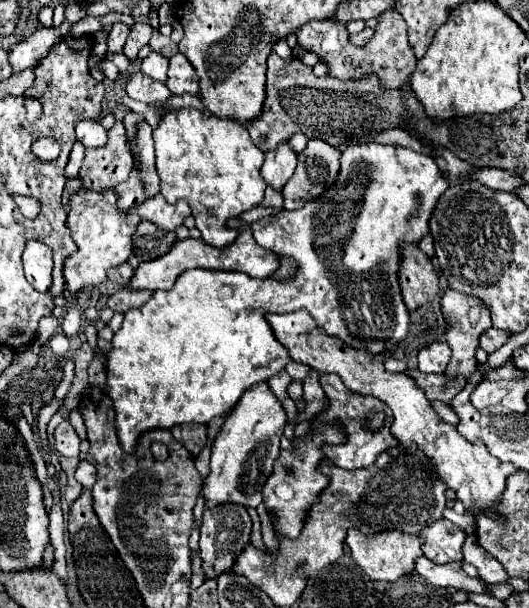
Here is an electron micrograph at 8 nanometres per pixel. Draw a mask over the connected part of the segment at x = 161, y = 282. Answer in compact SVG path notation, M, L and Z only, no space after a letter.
M232 219L232 221L228 221L228 225L238 229L238 237L228 247L216 249L216 247L206 245L202 239L192 239L192 237L188 237L184 241L176 241L176 245L172 245L172 249L164 257L158 257L156 261L140 263L138 269L134 271L134 277L128 283L128 287L132 291L158 291L158 289L168 291L182 271L188 271L188 269L194 269L194 267L200 267L200 269L222 269L222 271L242 271L242 273L248 273L250 277L256 277L256 279L270 277L280 265L278 257L272 251L260 247L254 241L248 223L242 225L240 219L238 221Z

